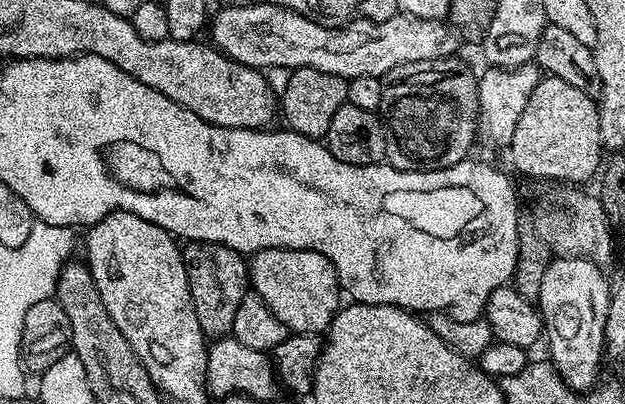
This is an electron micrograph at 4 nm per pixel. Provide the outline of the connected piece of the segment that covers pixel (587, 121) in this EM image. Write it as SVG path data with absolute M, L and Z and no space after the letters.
M543 75L516 122L508 151L515 168L528 176L544 176L550 180L548 182L565 182L570 186L585 185L585 180L593 176L594 180L604 163L595 97L584 94L584 90L576 90L576 86L560 78Z

